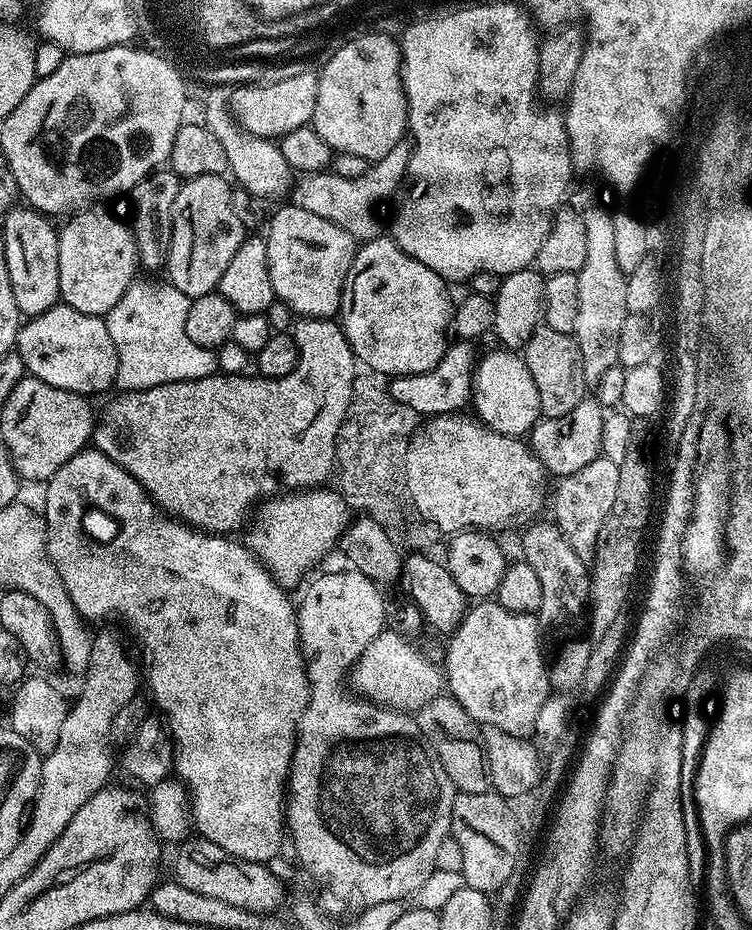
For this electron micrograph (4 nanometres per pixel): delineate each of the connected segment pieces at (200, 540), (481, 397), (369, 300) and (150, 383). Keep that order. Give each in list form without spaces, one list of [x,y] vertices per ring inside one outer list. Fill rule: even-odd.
[[[94,446],[86,447],[78,454],[74,454],[74,458],[70,458],[70,462],[66,462],[66,466],[62,466],[62,470],[55,472],[54,475],[46,481],[45,488],[48,489],[44,492],[44,508],[42,507],[42,515],[48,527],[48,560],[54,566],[54,570],[58,570],[58,578],[62,578],[62,586],[66,586],[66,594],[70,594],[70,602],[74,604],[85,621],[121,620],[121,622],[136,635],[136,640],[140,643],[140,652],[144,655],[144,670],[142,666],[142,676],[143,679],[144,676],[148,679],[148,692],[152,695],[153,702],[160,707],[161,714],[168,719],[169,726],[172,727],[172,732],[170,731],[170,747],[174,757],[174,772],[180,784],[184,786],[188,793],[192,823],[195,831],[199,833],[203,839],[214,842],[214,846],[222,846],[222,850],[226,850],[231,856],[235,856],[237,860],[258,860],[267,862],[272,856],[277,855],[277,853],[281,851],[280,843],[282,843],[283,840],[285,843],[286,840],[286,781],[288,779],[288,770],[292,766],[292,748],[296,744],[296,727],[308,705],[308,670],[306,667],[304,649],[300,647],[300,624],[296,620],[297,605],[294,603],[294,600],[291,600],[291,598],[284,593],[287,591],[282,587],[280,581],[260,563],[259,558],[256,557],[256,553],[252,551],[251,547],[244,545],[243,548],[243,546],[236,541],[236,538],[233,538],[231,535],[202,532],[198,528],[193,528],[191,524],[185,524],[183,520],[178,520],[175,516],[168,515],[168,513],[163,511],[160,505],[145,492],[144,487],[141,486],[129,472],[122,470],[122,466],[115,464],[109,456],[102,454]],[[104,516],[110,523],[116,524],[116,533],[114,533],[109,540],[107,534],[104,533],[102,529],[96,528],[96,524],[103,522]]]
[[[512,350],[488,352],[479,357],[472,374],[471,407],[475,415],[489,428],[498,430],[498,434],[527,437],[536,421],[541,419],[538,386],[534,386],[534,378],[530,378],[530,370],[526,370],[523,355]]]
[[[387,235],[363,241],[348,271],[338,313],[357,361],[385,372],[388,378],[422,374],[433,368],[450,343],[454,300],[444,288],[442,277],[410,258]]]
[[[133,280],[106,317],[110,338],[114,338],[118,350],[115,387],[124,392],[141,392],[170,382],[206,378],[217,371],[217,353],[190,342],[186,334],[186,314],[192,300],[171,282],[161,280]]]

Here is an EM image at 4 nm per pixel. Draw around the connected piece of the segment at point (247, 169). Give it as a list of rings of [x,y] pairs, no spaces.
[[[212,86],[204,96],[204,117],[202,123],[214,138],[218,138],[222,150],[226,150],[226,162],[231,179],[237,185],[243,186],[251,196],[276,196],[280,192],[280,184],[289,183],[290,169],[286,158],[282,158],[280,145],[275,139],[252,134],[243,127],[232,112],[230,96],[223,87]]]

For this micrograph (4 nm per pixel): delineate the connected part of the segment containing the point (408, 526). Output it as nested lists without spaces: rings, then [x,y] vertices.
[[[357,379],[352,405],[348,407],[340,433],[336,436],[335,471],[338,476],[340,472],[338,491],[348,501],[349,509],[373,516],[386,531],[392,533],[395,544],[420,552],[431,560],[444,562],[447,561],[448,550],[440,529],[424,520],[415,510],[409,511],[408,520],[404,520],[403,510],[392,504],[392,492],[399,488],[401,491],[405,483],[404,459],[412,435],[421,423],[419,414],[391,400],[378,381]]]

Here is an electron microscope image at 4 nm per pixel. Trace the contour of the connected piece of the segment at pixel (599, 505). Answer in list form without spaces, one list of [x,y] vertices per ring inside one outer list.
[[[600,455],[594,462],[582,466],[582,470],[574,470],[574,474],[563,477],[560,484],[555,485],[556,516],[554,523],[562,530],[562,534],[570,542],[574,554],[585,562],[591,561],[596,553],[598,534],[608,521],[610,510],[614,510],[614,497],[617,494],[618,464],[610,462],[610,458]]]

